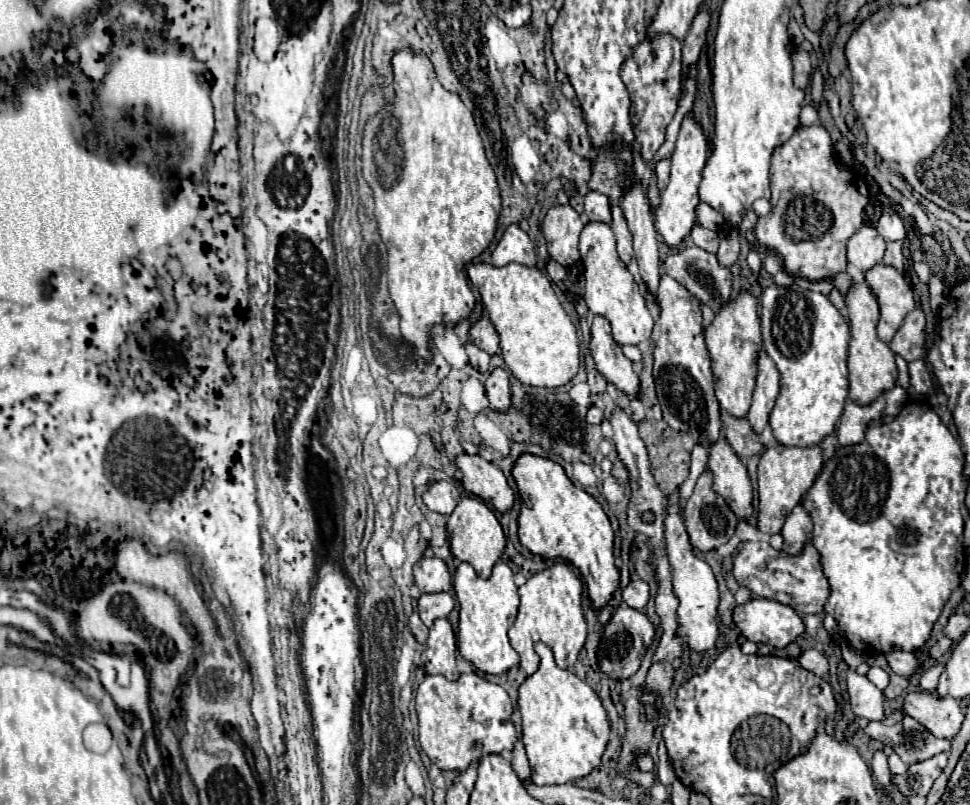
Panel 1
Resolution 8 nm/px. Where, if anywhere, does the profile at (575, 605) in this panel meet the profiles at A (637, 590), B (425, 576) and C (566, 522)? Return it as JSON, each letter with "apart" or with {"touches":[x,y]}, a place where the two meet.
{"A":"apart","B":"apart","C":{"touches":[572,568]}}

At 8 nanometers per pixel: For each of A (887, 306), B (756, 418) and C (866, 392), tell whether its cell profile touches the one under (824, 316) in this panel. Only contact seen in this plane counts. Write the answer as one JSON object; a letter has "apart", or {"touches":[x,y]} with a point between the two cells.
{"A":"apart","B":{"touches":[778,382]},"C":{"touches":[846,356]}}

